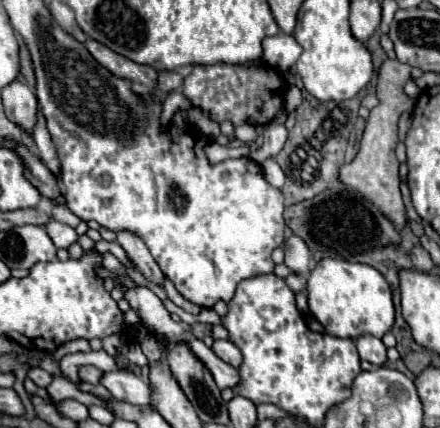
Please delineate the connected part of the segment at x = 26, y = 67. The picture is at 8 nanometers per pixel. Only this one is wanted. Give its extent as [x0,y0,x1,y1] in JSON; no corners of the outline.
[21,42,35,90]

